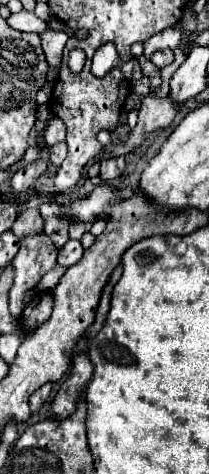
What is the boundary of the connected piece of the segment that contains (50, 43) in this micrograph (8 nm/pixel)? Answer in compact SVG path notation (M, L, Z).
M47 29L41 35L41 45L43 45L43 53L45 53L47 63L49 63L49 71L53 71L55 75L61 69L61 57L63 57L63 47L67 43L67 37L69 37L67 33L51 31L51 29Z

